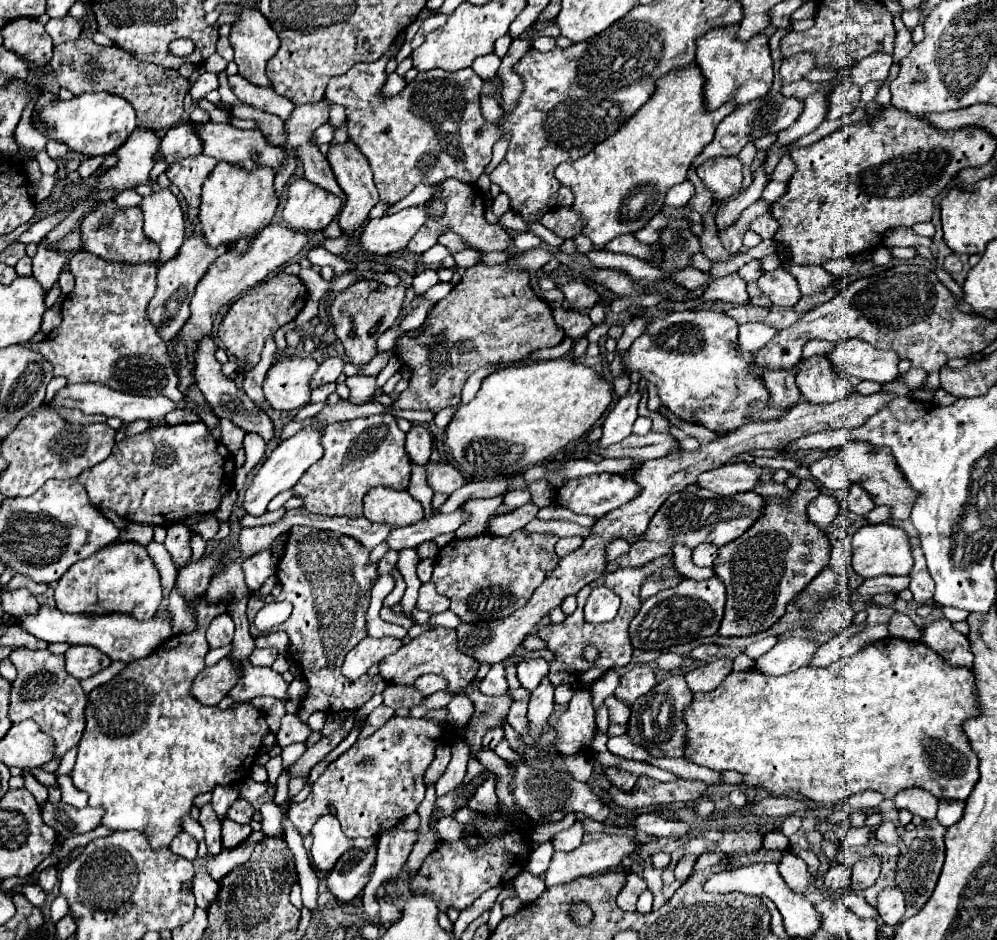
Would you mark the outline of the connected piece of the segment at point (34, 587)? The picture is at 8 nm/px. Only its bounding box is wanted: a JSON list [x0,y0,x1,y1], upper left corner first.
[6,574,50,594]

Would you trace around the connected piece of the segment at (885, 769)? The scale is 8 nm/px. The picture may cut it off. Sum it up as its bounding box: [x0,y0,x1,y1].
[684,638,980,805]

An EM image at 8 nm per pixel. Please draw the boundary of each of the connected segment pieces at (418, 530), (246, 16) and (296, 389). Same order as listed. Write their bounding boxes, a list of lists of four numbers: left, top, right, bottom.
[[388,508,470,550],[218,4,280,86],[262,358,318,410]]

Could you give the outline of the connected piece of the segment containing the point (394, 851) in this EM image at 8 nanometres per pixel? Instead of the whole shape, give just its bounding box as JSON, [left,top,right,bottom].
[362,828,416,918]

